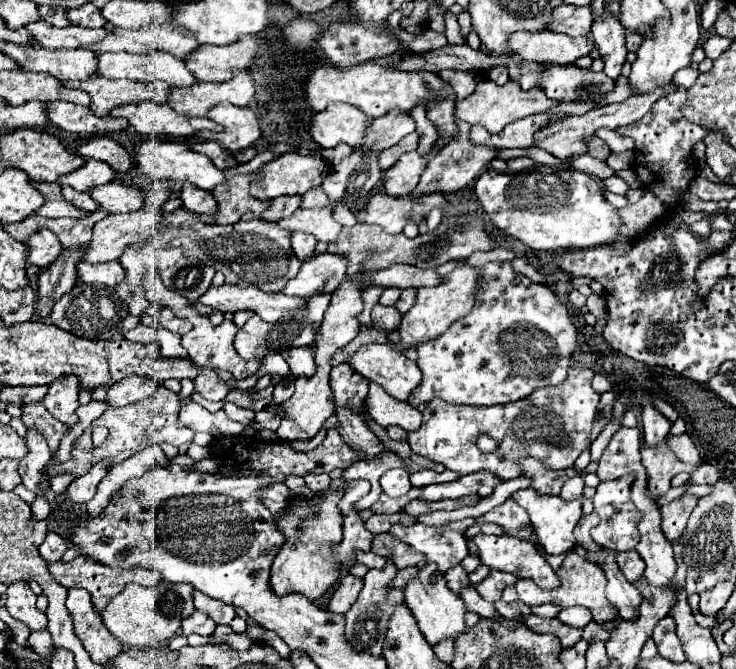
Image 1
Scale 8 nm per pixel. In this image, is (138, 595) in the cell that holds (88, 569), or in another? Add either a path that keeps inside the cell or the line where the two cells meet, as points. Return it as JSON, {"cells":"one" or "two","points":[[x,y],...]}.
{"cells":"two","points":[[101,613],[108,605],[108,602],[115,598],[128,584],[134,583],[147,586],[148,588],[156,588],[163,581]]}

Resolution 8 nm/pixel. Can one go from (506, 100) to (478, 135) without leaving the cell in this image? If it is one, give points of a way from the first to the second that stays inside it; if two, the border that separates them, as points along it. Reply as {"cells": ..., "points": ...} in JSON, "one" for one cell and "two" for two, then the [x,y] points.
{"cells":"two","points":[[471,125],[480,125],[486,128],[490,134],[499,134],[508,124],[516,120],[522,120],[522,118],[527,118],[534,114],[548,113]]}

